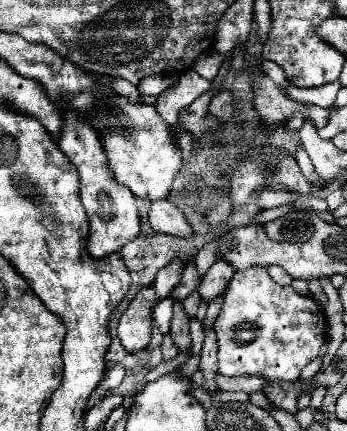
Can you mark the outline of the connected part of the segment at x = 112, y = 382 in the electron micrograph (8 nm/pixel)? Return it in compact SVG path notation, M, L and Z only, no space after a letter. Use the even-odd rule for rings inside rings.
M112 363L112 365L108 367L106 375L104 375L104 381L96 387L96 391L92 391L90 401L88 401L88 409L90 409L90 407L94 407L94 405L96 405L96 403L106 395L106 391L110 391L110 389L118 387L118 385L120 385L120 381L122 381L122 377L124 377L124 367L122 367L122 365Z

